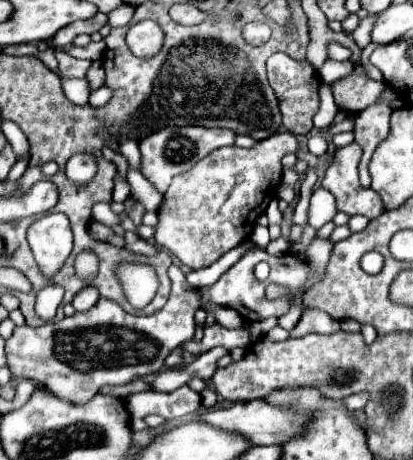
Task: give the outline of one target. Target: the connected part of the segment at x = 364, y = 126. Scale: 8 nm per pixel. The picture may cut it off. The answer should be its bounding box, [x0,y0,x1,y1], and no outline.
[354,87,396,188]

